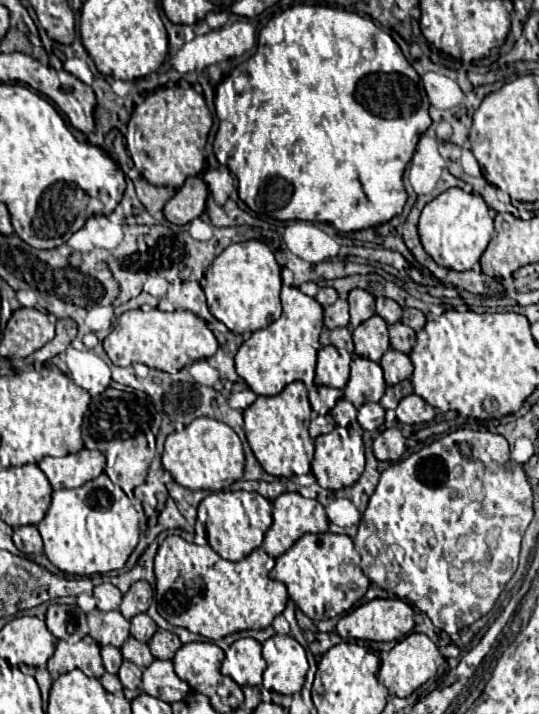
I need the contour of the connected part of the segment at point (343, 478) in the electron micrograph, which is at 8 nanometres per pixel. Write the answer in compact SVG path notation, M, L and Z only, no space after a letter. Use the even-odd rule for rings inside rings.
M337 427L329 434L315 438L315 458L311 462L311 470L319 482L319 486L329 490L339 490L353 486L365 468L365 446L361 435L349 428Z

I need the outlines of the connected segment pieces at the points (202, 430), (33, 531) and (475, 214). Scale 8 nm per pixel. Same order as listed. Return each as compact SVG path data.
M197 418L185 430L173 432L165 440L165 452L163 452L163 466L165 470L171 472L173 480L189 490L225 490L233 482L237 482L243 476L243 466L245 466L245 456L243 446L239 436L223 422L217 422L213 418Z
M21 526L21 528L15 528L13 542L15 542L15 546L23 554L43 552L43 540L41 540L41 534L39 534L37 526Z
M449 188L429 202L419 218L419 236L425 252L443 268L471 270L479 262L493 234L493 218L479 194L467 194L461 188Z

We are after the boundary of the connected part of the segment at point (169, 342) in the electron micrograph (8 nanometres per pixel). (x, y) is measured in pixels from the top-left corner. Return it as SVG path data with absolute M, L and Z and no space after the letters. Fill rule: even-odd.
M139 308L127 310L119 316L117 326L103 340L103 348L115 366L131 366L133 362L141 362L149 368L175 374L195 360L213 356L217 352L217 340L207 324L189 310L161 312L153 308L149 312L143 312Z

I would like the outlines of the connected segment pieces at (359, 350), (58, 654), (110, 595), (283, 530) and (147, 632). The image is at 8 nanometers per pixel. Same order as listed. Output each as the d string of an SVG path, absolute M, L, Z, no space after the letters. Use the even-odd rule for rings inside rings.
M373 316L361 322L361 326L353 330L353 342L355 342L357 356L379 362L381 356L391 348L389 334L387 334L387 322L381 316Z
M85 636L75 644L59 640L55 654L49 658L49 672L53 678L57 678L65 672L79 668L87 676L101 678L105 674L105 666L101 662L99 650L101 646L91 636Z
M105 582L105 584L95 586L93 598L95 598L95 602L97 602L97 608L107 612L107 610L117 610L117 608L119 608L123 594L119 592L119 588L115 588L113 584Z
M285 492L273 500L273 524L265 532L261 548L271 558L279 558L303 534L319 534L327 532L327 528L325 508L317 500Z
M137 614L131 620L131 636L137 638L137 640L149 642L155 632L157 632L157 624L147 614Z

